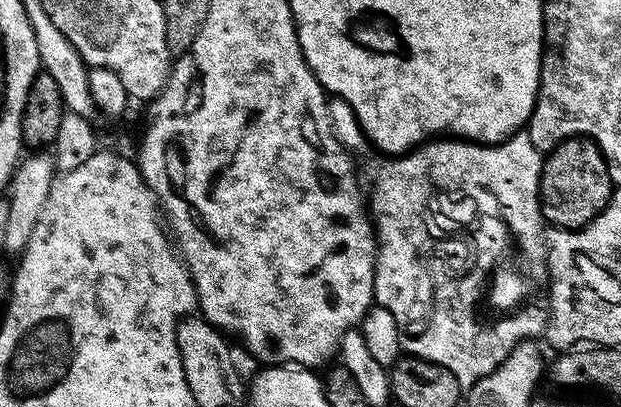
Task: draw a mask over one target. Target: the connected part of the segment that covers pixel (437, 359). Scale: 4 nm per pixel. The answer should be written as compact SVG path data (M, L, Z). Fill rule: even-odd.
M463 300L449 302L436 301L424 325L424 332L419 336L404 341L403 348L408 355L421 357L423 360L445 366L457 378L459 387L471 389L477 381L487 377L506 360L505 346L490 337L487 330L481 330L482 317L477 314L473 303Z

